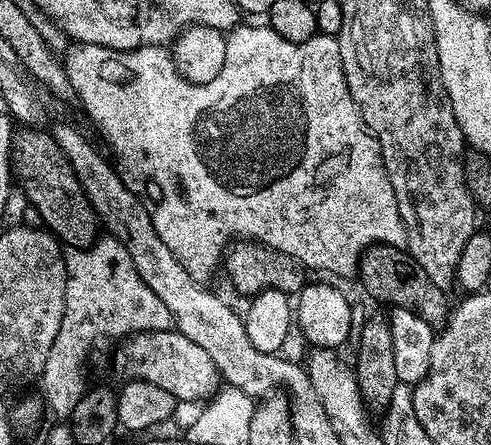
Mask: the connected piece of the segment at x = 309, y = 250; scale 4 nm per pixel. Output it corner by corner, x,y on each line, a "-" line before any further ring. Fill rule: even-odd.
245,24
236,26
226,33
225,66
221,66
221,74
217,74
213,82
204,84
190,84
175,69
170,51
158,44
131,48
127,52
119,52
115,48
96,44
80,43
66,49
65,67
69,74
69,82
73,82
78,103
80,105
83,103
84,110
91,115
91,120
99,127
100,134
111,143
116,156
114,159
128,164
133,171
140,172
143,176
152,176
159,183
159,205
156,208
152,207
150,213
161,242
169,246
169,250
179,259
181,266
185,266
190,276
203,282
207,282
207,279
214,274
215,267
218,264
220,267
221,264
221,248
215,245
215,220
225,231
232,232
232,237
266,244
268,249
300,261
304,269
316,268
319,272
332,272
335,276
354,277
363,250
371,244
388,244
394,248
406,249
405,226
397,210
397,198
393,194
393,186
383,165
383,152
379,149
379,141
367,131
357,102
345,82
338,39
334,36
316,34
305,42
294,44
281,39
269,26
254,28
251,24

